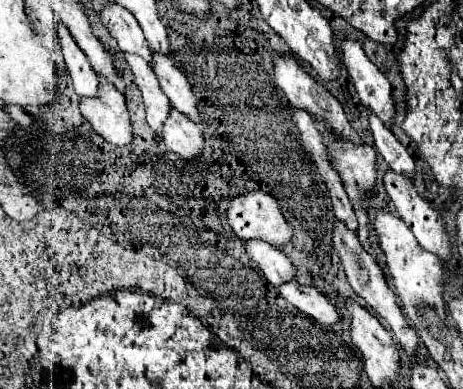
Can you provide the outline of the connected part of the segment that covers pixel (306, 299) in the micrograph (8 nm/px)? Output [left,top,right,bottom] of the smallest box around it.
[277,280,339,324]

